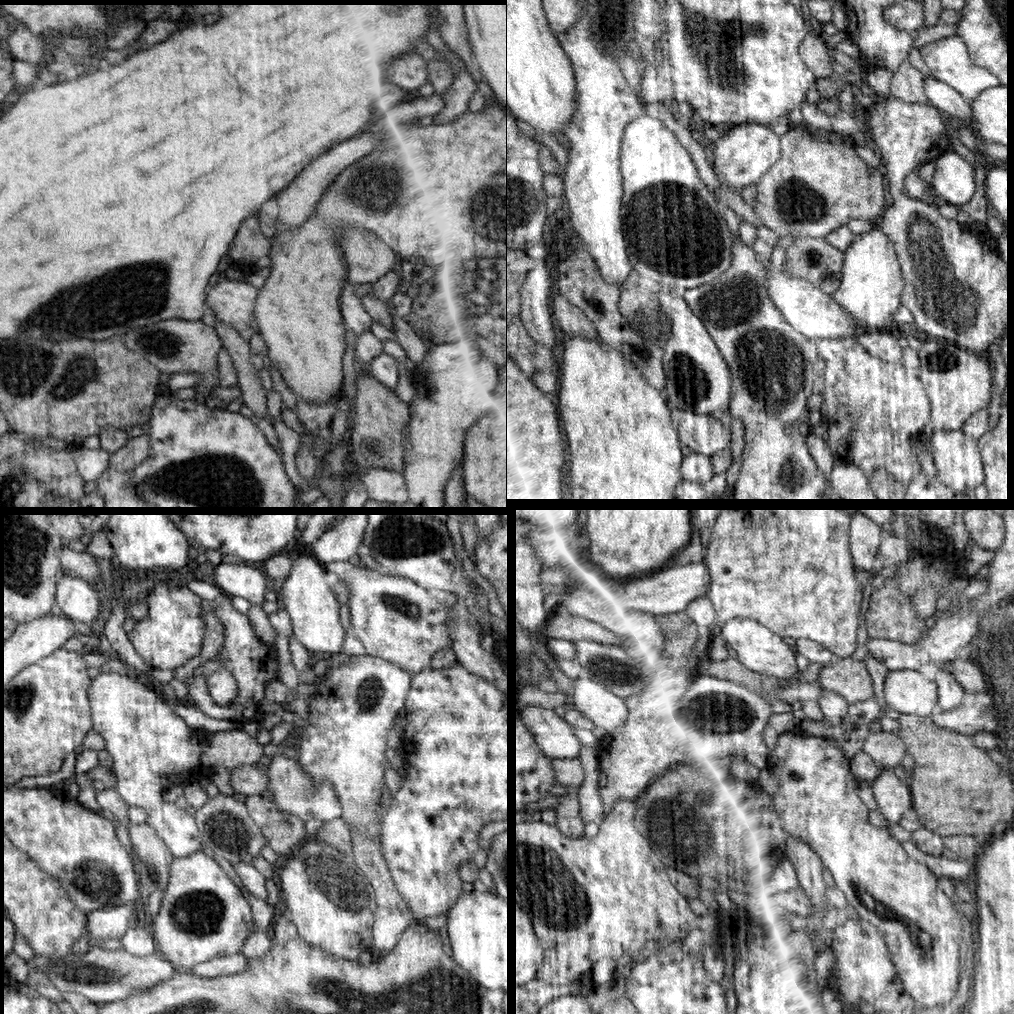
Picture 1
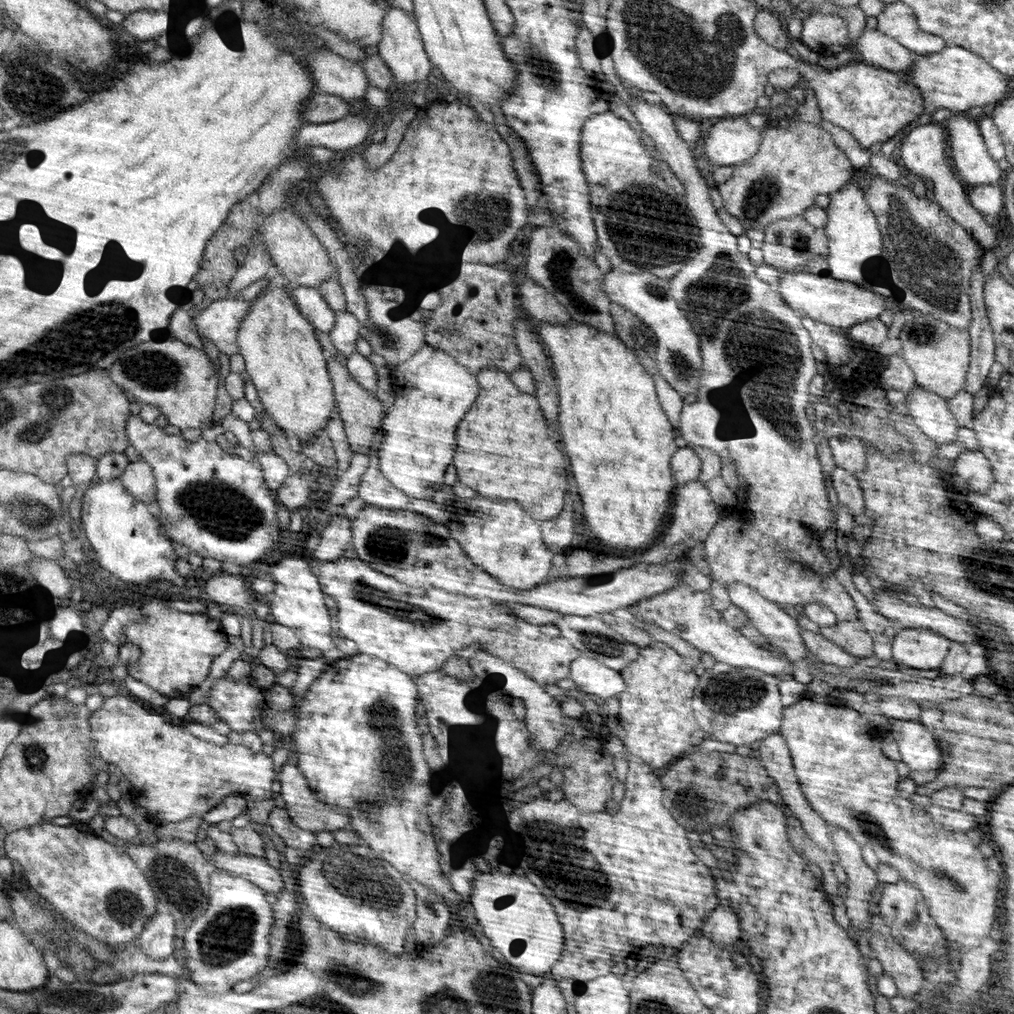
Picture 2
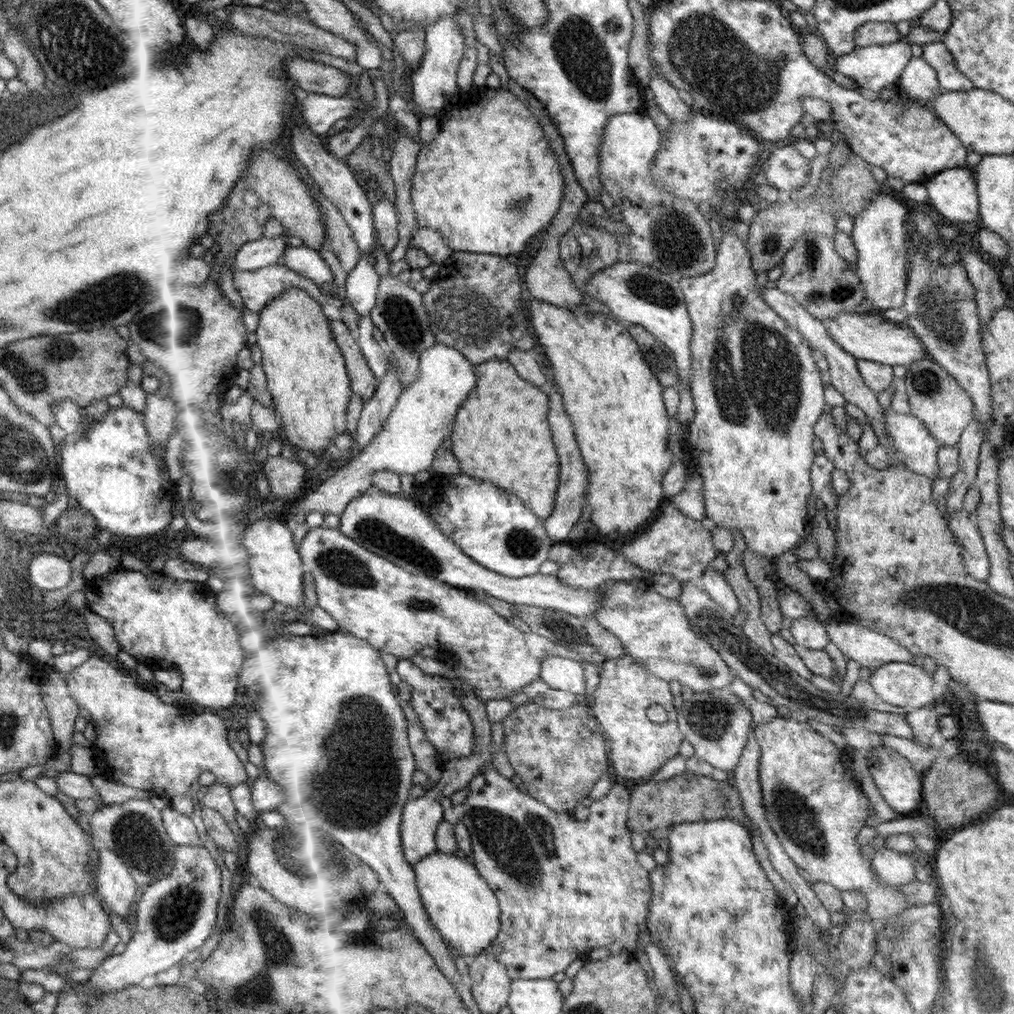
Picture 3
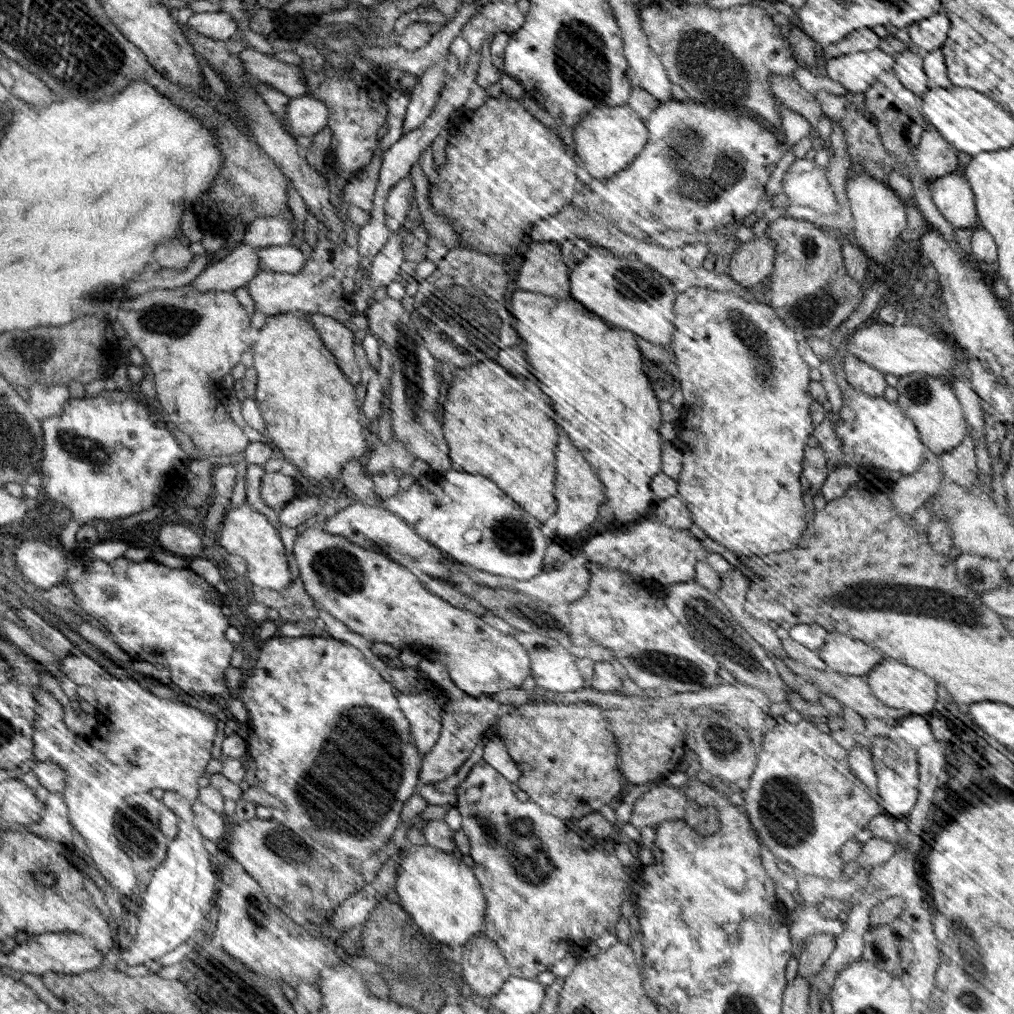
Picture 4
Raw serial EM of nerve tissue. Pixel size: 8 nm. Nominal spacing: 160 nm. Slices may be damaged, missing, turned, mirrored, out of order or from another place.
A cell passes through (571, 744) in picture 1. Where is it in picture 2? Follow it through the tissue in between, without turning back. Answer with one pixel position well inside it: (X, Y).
(547, 725)

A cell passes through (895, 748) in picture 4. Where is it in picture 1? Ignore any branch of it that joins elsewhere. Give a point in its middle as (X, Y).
(893, 798)

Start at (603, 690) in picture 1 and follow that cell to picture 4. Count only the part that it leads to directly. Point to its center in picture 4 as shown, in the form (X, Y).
(553, 669)

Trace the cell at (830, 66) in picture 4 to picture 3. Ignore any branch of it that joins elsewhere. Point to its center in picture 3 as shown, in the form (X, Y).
(876, 68)

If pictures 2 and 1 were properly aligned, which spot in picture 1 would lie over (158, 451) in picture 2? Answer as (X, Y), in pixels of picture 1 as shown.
(167, 423)

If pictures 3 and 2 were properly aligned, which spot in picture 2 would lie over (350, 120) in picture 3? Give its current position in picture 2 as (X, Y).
(310, 144)

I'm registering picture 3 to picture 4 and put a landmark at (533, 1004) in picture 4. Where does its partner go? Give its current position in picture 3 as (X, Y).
(532, 999)

